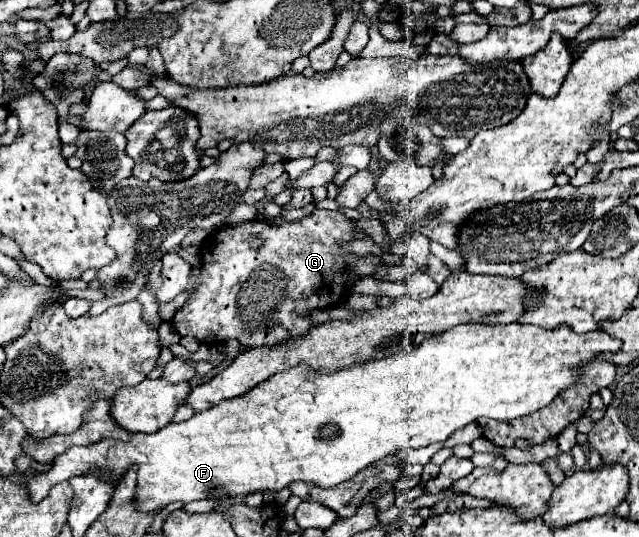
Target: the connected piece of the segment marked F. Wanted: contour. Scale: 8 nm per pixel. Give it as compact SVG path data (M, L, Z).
M467 324L467 326L455 326L449 332L437 334L433 338L427 338L419 348L413 348L409 352L401 350L389 358L381 358L381 360L365 360L365 362L355 362L347 368L337 368L333 372L315 372L309 366L297 366L297 368L289 368L285 372L275 374L273 378L257 384L253 390L249 390L249 394L237 396L237 398L229 398L229 402L219 402L217 406L205 410L205 412L197 412L191 420L187 422L171 422L165 428L161 428L159 432L153 434L145 434L145 432L135 432L131 434L129 442L121 442L121 440L101 440L93 446L73 446L69 450L65 450L65 454L57 456L51 464L49 472L43 474L35 474L29 478L29 484L25 484L29 488L29 496L31 502L41 502L49 490L59 484L59 482L67 482L73 476L95 476L101 478L103 482L111 482L113 486L117 486L125 472L129 472L131 466L137 466L137 490L135 490L135 510L141 512L153 512L153 510L161 510L171 502L195 502L195 500L203 500L203 498L227 498L227 496L247 496L253 492L265 492L265 490L281 490L285 486L289 486L291 482L303 480L303 482L313 482L321 488L333 488L349 478L353 478L359 470L363 470L365 466L373 464L379 458L385 458L389 454L395 454L401 448L423 448L427 444L433 442L445 442L455 430L475 422L477 418L493 418L499 422L507 422L507 420L515 420L527 414L533 414L539 408L545 408L547 404L553 402L553 398L565 390L567 386L575 384L579 378L579 364L581 362L591 362L599 352L617 352L621 348L621 340L611 338L609 334L603 332L587 332L587 334L575 334L569 326L559 326L555 330L545 330L541 326L533 326L533 324L505 324L505 326L487 326L487 324Z

